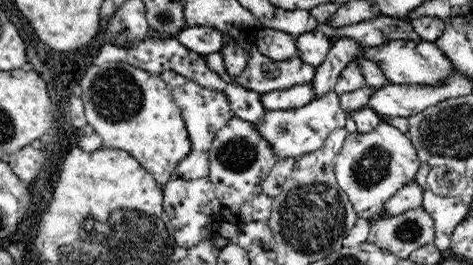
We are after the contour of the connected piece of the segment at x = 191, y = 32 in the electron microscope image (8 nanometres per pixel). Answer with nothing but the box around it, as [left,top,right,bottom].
[174,27,223,54]

